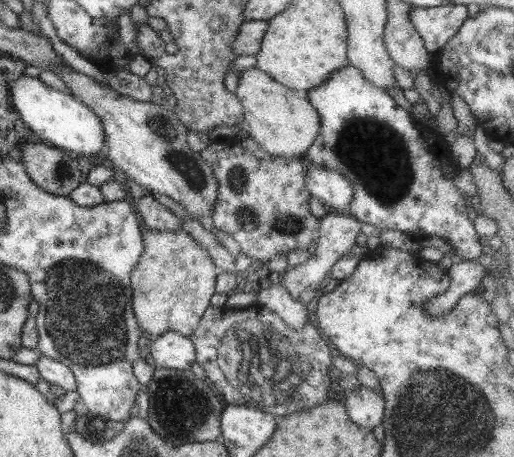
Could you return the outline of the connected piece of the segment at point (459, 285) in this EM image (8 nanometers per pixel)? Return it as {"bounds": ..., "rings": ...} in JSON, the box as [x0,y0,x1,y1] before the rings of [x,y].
{"bounds":[440,260,487,309],"rings":[[[477,260],[456,261],[449,268],[451,282],[446,291],[440,294],[440,305],[444,309],[452,309],[466,293],[474,291],[480,281],[487,275],[487,269]]]}

